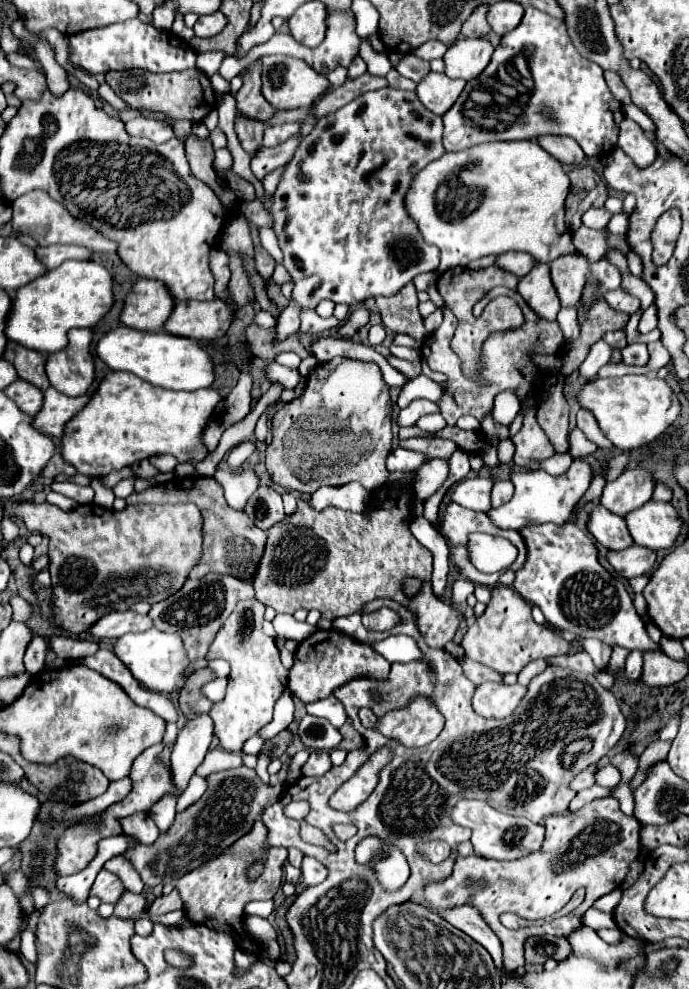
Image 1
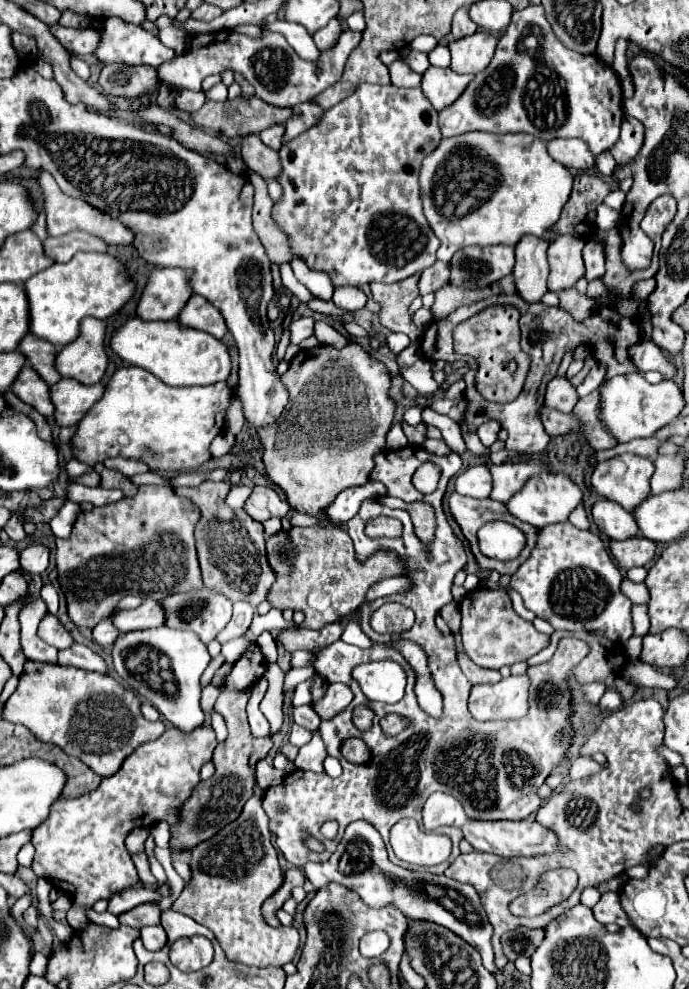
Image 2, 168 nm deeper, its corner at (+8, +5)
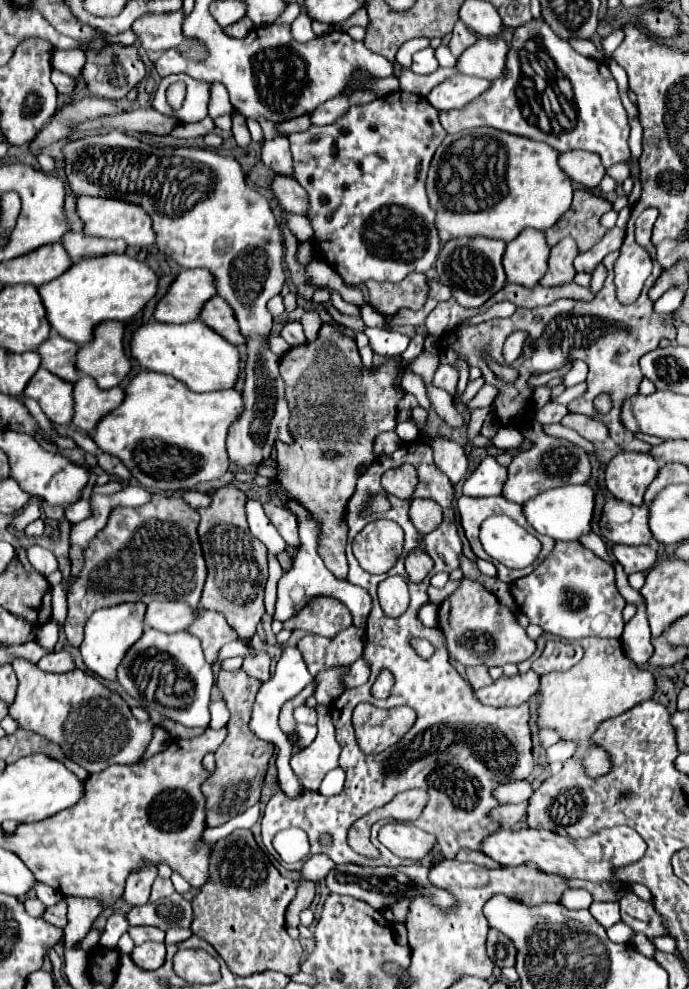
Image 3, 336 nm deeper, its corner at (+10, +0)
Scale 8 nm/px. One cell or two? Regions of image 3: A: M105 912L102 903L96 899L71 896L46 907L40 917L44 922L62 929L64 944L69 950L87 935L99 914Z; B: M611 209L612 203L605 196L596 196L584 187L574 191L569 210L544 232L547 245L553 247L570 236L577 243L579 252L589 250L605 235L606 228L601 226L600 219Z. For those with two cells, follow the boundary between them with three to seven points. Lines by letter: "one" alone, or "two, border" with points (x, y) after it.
A: two, border (64, 898), (67, 910), (66, 923), (62, 929)
B: one

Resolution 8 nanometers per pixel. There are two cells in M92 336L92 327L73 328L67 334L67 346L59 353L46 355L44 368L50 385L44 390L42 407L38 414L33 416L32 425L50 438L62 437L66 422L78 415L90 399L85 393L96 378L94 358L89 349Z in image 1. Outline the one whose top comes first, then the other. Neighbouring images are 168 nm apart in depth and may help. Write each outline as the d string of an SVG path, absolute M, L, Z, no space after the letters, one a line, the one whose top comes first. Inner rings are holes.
M92 327L73 328L68 334L68 343L59 353L46 355L45 373L58 392L69 397L86 395L96 378L90 346Z
M49 385L49 388L44 390L42 407L38 414L33 416L32 425L50 438L60 438L66 422L78 415L89 399L87 395L66 396Z

